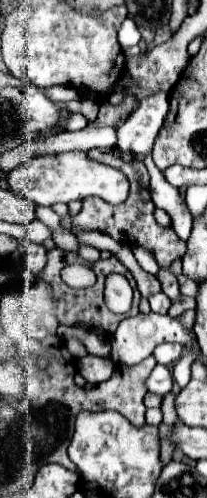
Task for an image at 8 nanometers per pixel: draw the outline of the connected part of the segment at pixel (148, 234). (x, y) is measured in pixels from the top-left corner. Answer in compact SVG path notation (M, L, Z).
M95 148L88 151L88 155L96 161L102 161L102 163L108 163L110 167L120 169L130 181L130 193L128 193L128 199L120 205L110 205L106 201L98 201L98 197L84 197L82 209L72 221L86 231L100 231L100 233L110 235L116 241L144 245L146 249L150 249L154 253L160 267L166 267L174 259L182 257L186 251L186 243L182 239L178 239L178 235L174 233L172 227L162 227L160 223L156 223L156 219L152 215L154 203L150 199L150 189L148 189L150 187L150 175L148 175L146 165L142 161L136 161L132 153L124 153L124 151L102 151Z

